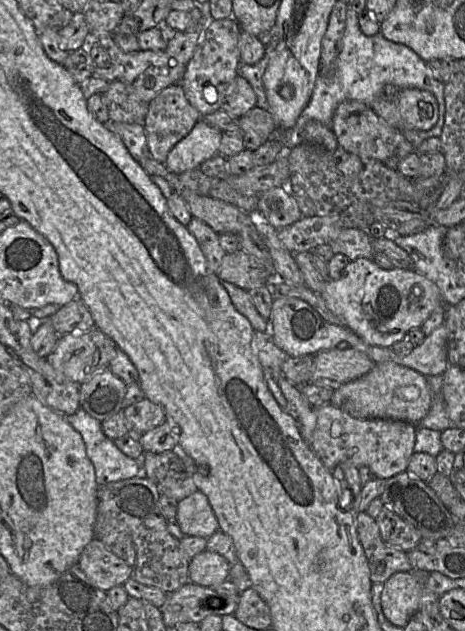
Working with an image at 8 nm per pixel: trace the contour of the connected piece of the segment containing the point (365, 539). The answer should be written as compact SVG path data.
M365 512L355 514L355 526L360 544L364 550L368 566L370 569L370 579L372 583L384 583L396 572L410 572L414 570L409 561L407 552L387 545L381 538L376 520Z

